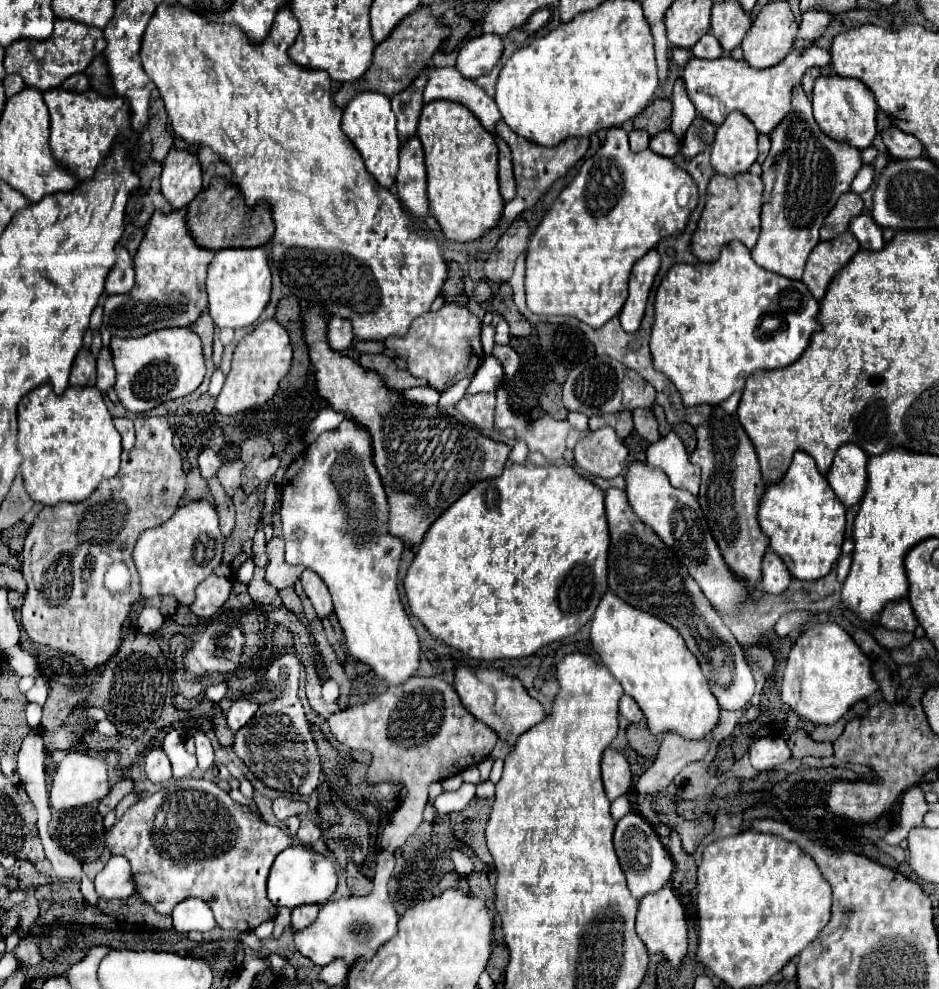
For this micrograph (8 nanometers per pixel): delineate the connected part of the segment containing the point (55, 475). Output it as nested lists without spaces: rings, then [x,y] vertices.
[[[41,385],[29,391],[19,401],[19,435],[17,447],[23,457],[21,475],[29,497],[43,505],[57,505],[61,501],[79,503],[87,499],[101,481],[119,473],[121,435],[113,425],[113,417],[107,411],[103,393],[97,387],[67,387],[61,395],[53,393],[51,385]]]

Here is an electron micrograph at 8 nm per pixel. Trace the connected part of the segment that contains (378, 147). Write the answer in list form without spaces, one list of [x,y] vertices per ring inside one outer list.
[[[363,91],[355,95],[349,105],[343,109],[341,127],[345,135],[351,139],[351,143],[359,149],[367,171],[375,177],[375,181],[383,187],[391,187],[395,183],[397,175],[397,163],[399,163],[399,137],[395,127],[395,115],[391,111],[391,103],[383,93],[375,91]]]

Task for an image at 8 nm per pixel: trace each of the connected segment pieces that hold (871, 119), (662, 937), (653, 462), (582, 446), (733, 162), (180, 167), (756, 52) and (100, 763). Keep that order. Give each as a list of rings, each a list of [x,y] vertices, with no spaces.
[[[839,75],[833,77],[819,77],[815,81],[813,89],[813,115],[819,123],[821,131],[827,133],[835,141],[847,141],[859,151],[867,149],[873,143],[873,137],[877,133],[875,129],[875,113],[877,103],[871,93],[867,93],[867,87],[859,83],[857,79],[843,79]]]
[[[669,883],[661,891],[647,895],[639,903],[639,911],[637,911],[637,935],[645,943],[649,955],[659,953],[673,967],[681,967],[681,961],[687,955],[687,941],[689,941],[689,937],[687,937],[687,921],[685,921],[683,905],[681,905],[679,897],[675,895],[675,891],[673,891],[673,887]]]
[[[675,431],[661,437],[657,443],[649,445],[647,463],[651,467],[663,469],[673,487],[685,489],[685,491],[697,495],[701,471],[699,471],[699,467],[689,463],[689,455],[685,451],[685,445],[681,443],[681,439]]]
[[[613,427],[589,431],[577,441],[573,453],[577,465],[593,477],[613,479],[621,475],[627,465],[627,447],[617,437]]]
[[[729,113],[715,133],[711,153],[713,169],[727,177],[747,173],[757,161],[757,137],[759,133],[755,125],[743,113]]]
[[[171,149],[163,161],[161,193],[175,207],[187,207],[201,191],[201,163],[189,151]]]
[[[787,1],[767,3],[761,9],[761,13],[757,15],[749,33],[743,39],[741,47],[743,47],[743,53],[745,53],[745,61],[755,69],[767,69],[771,65],[777,65],[791,51],[791,43],[793,43],[793,37],[795,37],[797,29],[799,29],[799,25],[797,25]]]
[[[71,751],[61,765],[57,767],[51,791],[49,791],[49,801],[53,809],[71,809],[71,807],[83,807],[93,801],[101,801],[109,793],[109,773],[107,773],[107,761],[97,759],[91,755],[85,755],[81,751]]]

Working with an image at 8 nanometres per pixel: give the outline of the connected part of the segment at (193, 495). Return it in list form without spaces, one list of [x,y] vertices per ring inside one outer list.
[[[191,469],[187,473],[187,489],[185,489],[185,501],[195,501],[195,499],[209,499],[211,501],[211,493],[207,487],[207,481],[199,475],[199,469]]]

